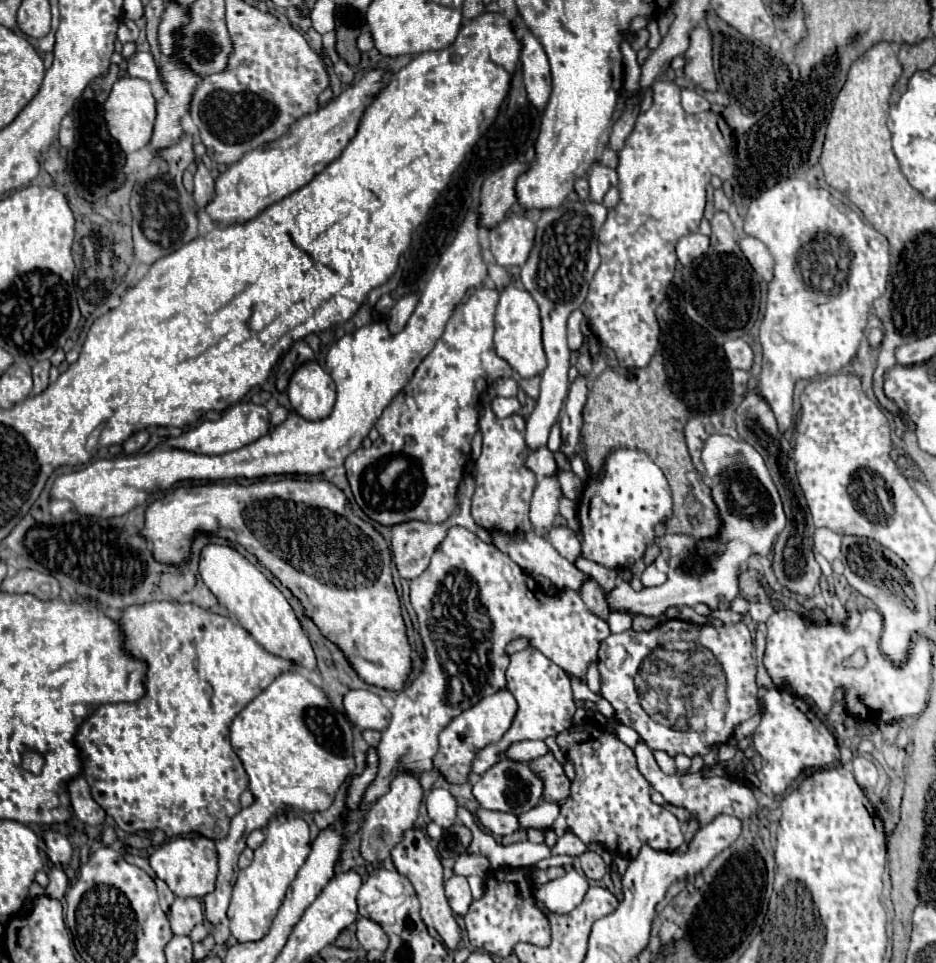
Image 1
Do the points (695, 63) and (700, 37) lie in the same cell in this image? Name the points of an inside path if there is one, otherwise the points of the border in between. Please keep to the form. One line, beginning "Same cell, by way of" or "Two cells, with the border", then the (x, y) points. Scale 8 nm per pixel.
Same cell, by way of (700, 50)

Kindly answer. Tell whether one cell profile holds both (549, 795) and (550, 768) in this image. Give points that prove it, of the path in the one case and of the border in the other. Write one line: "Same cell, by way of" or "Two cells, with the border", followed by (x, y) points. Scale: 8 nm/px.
Same cell, by way of (550, 782)

